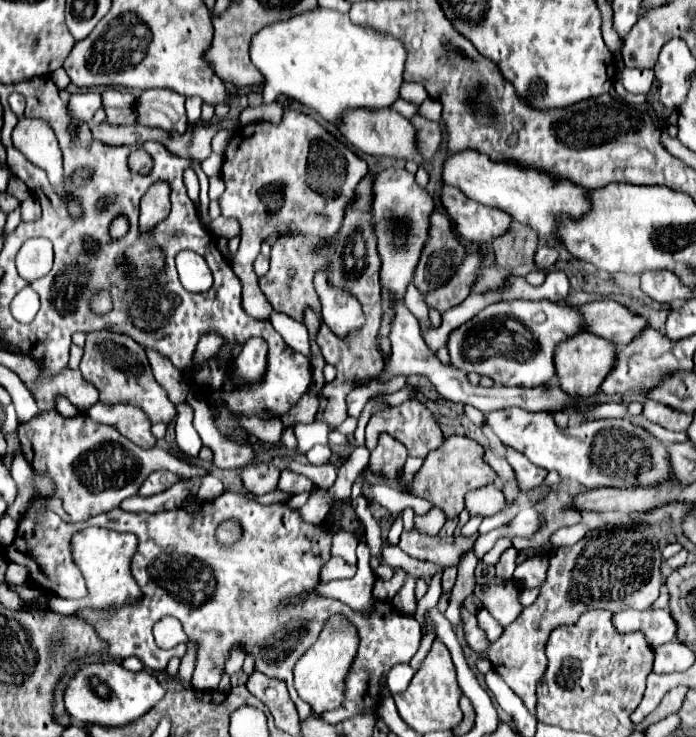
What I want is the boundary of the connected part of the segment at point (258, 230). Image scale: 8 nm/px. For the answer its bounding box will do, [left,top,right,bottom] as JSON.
[219,96,368,318]

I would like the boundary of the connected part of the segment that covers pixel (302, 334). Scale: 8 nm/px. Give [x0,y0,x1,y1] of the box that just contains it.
[271,312,311,358]

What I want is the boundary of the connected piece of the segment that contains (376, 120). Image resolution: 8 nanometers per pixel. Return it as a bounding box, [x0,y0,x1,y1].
[339,110,425,166]

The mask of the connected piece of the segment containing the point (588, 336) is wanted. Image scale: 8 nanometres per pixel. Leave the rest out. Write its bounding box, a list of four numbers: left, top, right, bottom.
[555,332,617,398]

